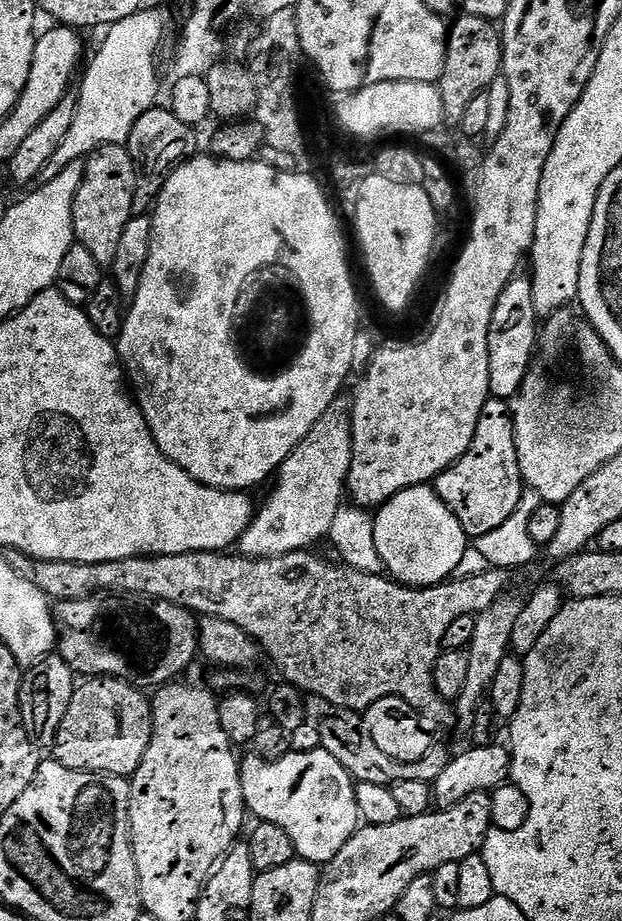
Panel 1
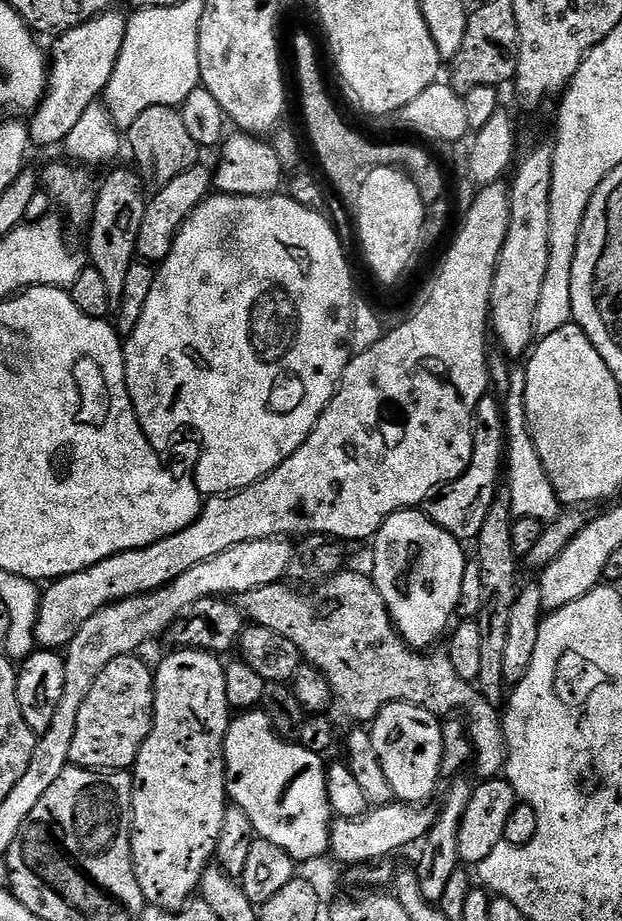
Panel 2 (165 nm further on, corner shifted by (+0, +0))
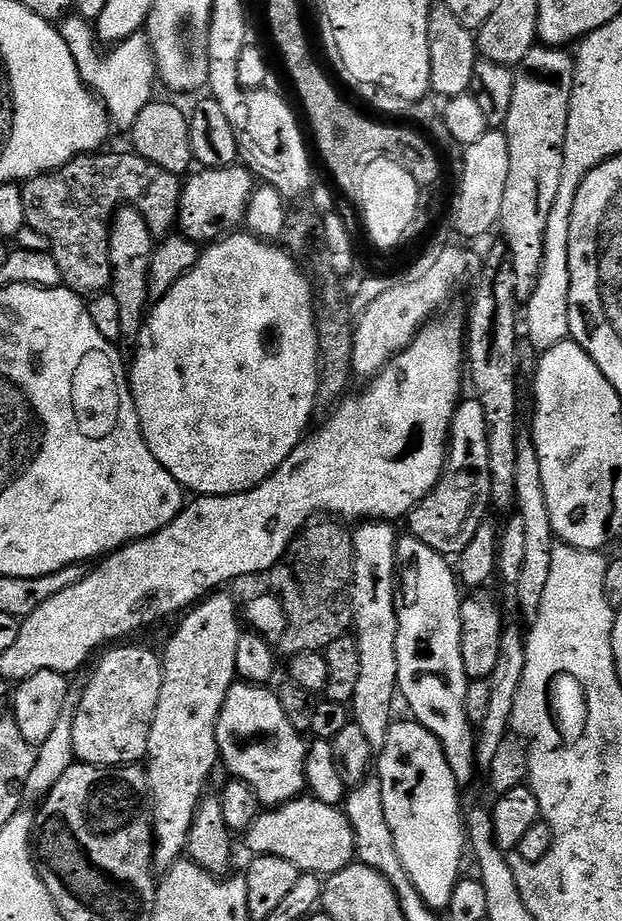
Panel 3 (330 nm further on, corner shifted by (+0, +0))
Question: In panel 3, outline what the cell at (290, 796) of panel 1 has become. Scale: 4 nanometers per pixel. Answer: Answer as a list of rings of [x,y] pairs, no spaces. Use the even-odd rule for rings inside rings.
[[[247,682],[233,684],[216,719],[216,750],[227,775],[246,782],[261,805],[279,806],[305,791],[306,740],[290,726],[279,695],[271,687]]]

